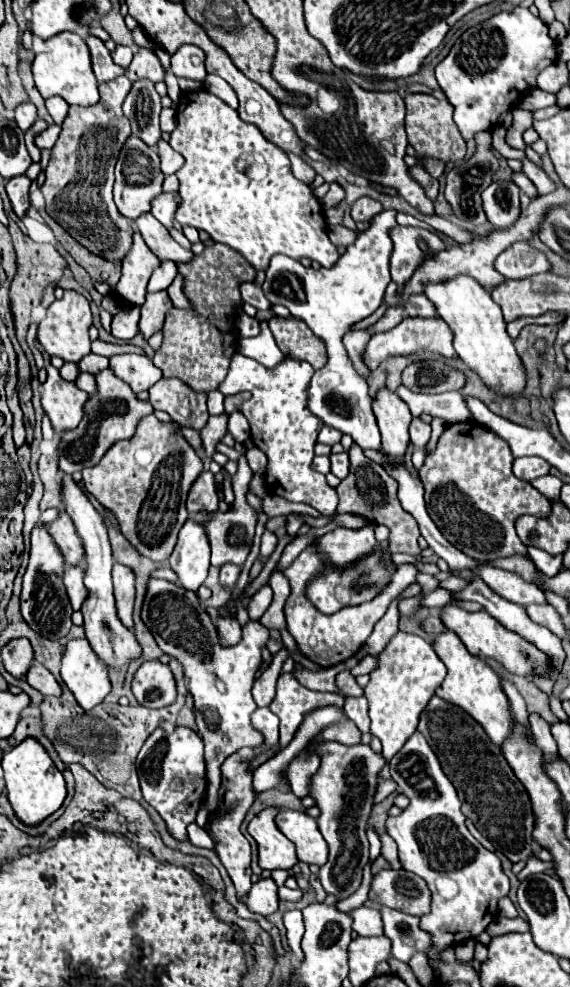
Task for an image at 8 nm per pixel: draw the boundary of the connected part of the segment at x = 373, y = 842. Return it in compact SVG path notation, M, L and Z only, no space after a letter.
M370 827L370 829L366 832L369 845L370 845L370 859L374 861L378 855L380 855L380 839L379 835L374 831L374 827Z

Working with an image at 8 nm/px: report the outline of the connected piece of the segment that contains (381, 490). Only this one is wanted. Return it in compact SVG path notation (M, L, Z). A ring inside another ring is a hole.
M352 443L348 455L350 455L350 473L336 487L336 493L340 497L336 513L352 513L352 515L360 515L360 517L368 519L370 523L386 525L390 529L390 539L388 541L390 541L390 551L392 553L418 555L420 553L420 547L418 547L420 531L418 531L418 525L416 525L414 517L402 509L402 505L396 497L396 489L398 489L396 481L382 469L380 463L370 461L356 443Z

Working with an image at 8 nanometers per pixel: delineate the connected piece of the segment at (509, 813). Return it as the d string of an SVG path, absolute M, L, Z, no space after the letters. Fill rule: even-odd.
M432 697L420 715L418 731L424 733L440 757L440 765L462 799L462 813L472 819L476 829L512 863L526 861L534 851L534 811L524 785L516 779L502 751L492 745L484 729L460 707Z

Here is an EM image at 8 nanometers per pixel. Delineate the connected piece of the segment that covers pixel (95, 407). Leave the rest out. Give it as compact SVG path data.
M110 369L96 373L96 381L98 393L90 395L84 419L74 429L74 433L64 433L64 437L60 439L60 471L68 475L82 471L84 467L98 465L104 453L114 443L118 443L120 439L130 439L136 433L140 417L154 413L152 405L148 401L138 399L138 395L130 389L130 385L120 381L120 377L116 377Z

